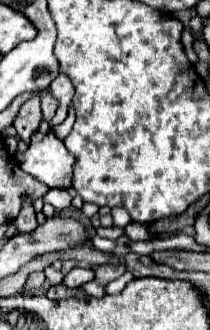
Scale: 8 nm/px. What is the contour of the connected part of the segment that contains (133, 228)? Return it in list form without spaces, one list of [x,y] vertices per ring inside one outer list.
[[[137,222],[127,224],[123,230],[125,230],[125,236],[129,236],[131,240],[149,240],[149,238],[153,236],[147,226],[141,226],[141,224],[137,224]]]

